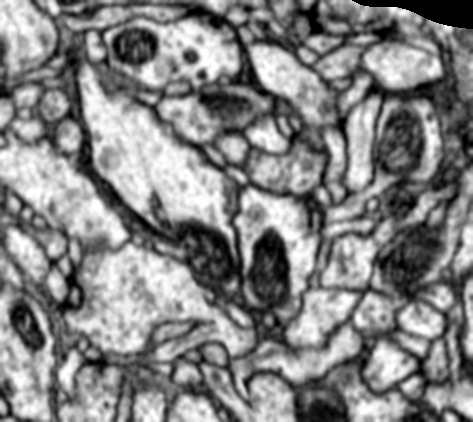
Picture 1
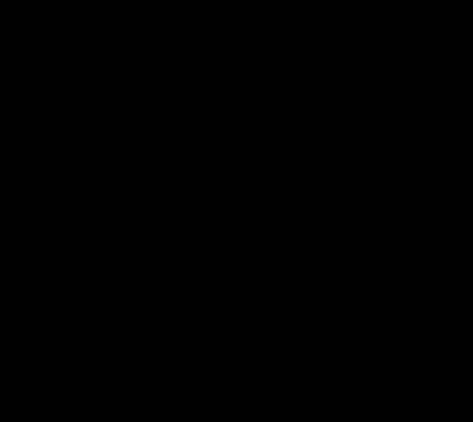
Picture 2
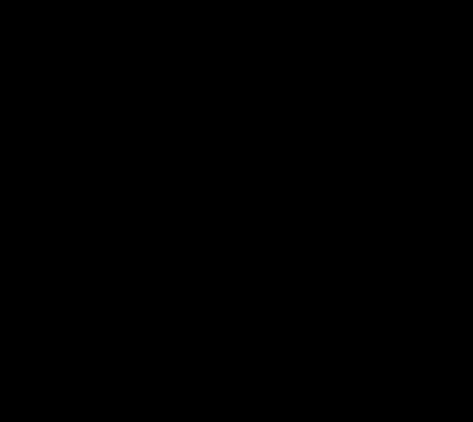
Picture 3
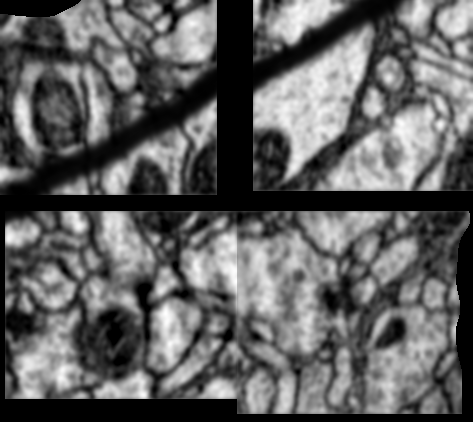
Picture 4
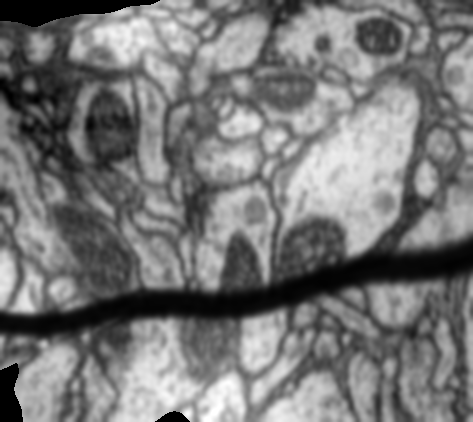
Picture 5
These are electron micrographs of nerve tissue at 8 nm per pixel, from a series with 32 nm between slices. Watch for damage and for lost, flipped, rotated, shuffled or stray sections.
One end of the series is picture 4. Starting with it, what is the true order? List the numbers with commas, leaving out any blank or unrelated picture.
4, 5, 1

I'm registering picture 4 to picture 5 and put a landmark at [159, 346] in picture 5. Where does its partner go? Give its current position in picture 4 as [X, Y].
[58, 337]

